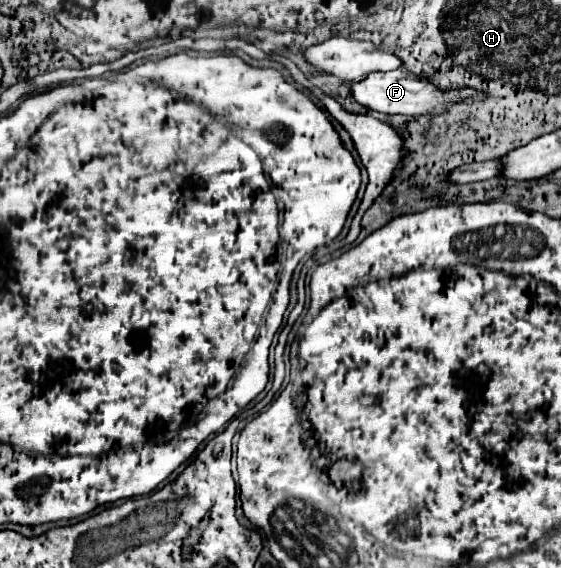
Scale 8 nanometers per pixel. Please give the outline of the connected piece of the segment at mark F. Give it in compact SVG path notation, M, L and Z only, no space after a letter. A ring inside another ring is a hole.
M391 70L391 72L371 72L367 78L355 82L349 86L351 96L365 108L385 112L385 114L405 114L405 116L417 116L417 114L429 114L435 108L441 110L453 102L459 100L471 100L471 98L483 98L481 92L475 90L459 90L459 92L441 92L437 86L429 84L423 76L415 76L405 70Z

